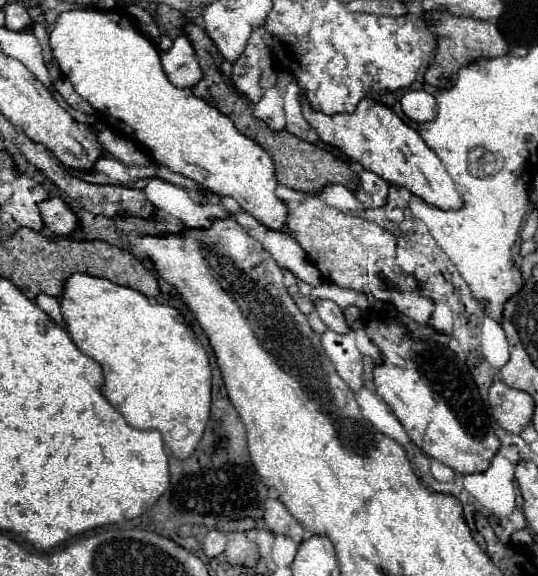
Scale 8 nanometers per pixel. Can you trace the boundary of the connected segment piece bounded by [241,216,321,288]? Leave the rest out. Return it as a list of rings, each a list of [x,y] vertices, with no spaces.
[[[241,216],[241,220],[247,226],[247,232],[259,240],[263,244],[263,248],[273,256],[273,260],[281,266],[287,268],[289,272],[293,272],[299,280],[307,282],[309,286],[319,286],[321,284],[321,276],[319,270],[307,260],[307,254],[303,252],[303,248],[297,244],[297,240],[285,232],[275,232],[269,230],[265,226],[261,226],[259,222],[255,222],[253,218]]]

